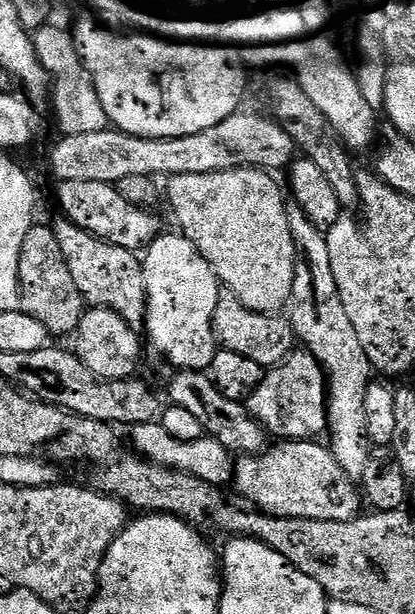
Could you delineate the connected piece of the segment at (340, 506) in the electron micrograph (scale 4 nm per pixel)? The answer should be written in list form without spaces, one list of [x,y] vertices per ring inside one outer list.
[[[283,440],[274,445],[274,448],[273,445],[266,447],[260,454],[241,454],[236,457],[231,484],[232,487],[237,487],[238,497],[244,498],[253,507],[266,512],[268,516],[327,522],[347,522],[357,519],[363,508],[362,493],[358,485],[343,470],[343,466],[335,462],[333,453],[324,443],[311,440]]]

